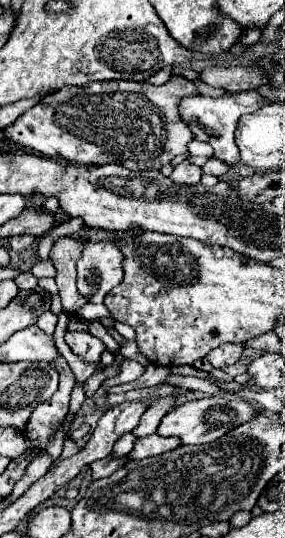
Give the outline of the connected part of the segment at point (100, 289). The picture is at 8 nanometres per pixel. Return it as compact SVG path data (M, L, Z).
M111 241L95 245L85 243L83 257L77 261L77 289L91 303L103 303L103 297L123 281L123 255Z

